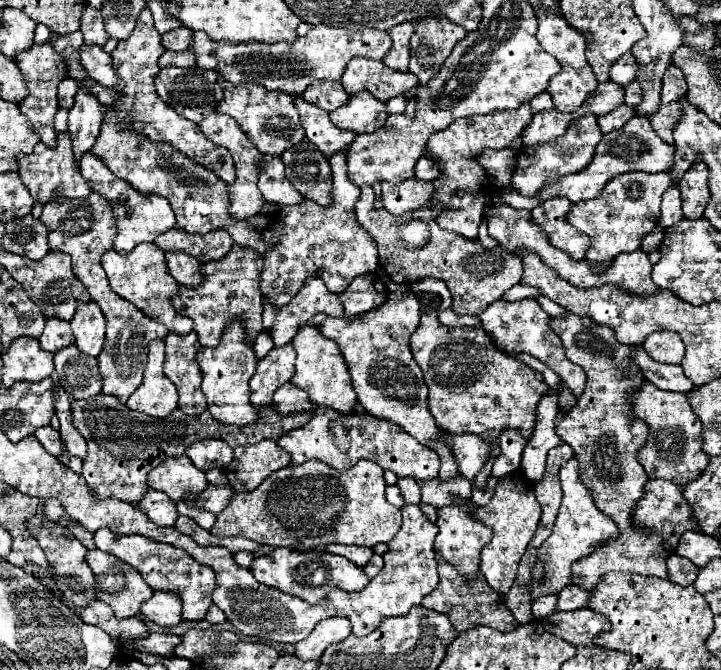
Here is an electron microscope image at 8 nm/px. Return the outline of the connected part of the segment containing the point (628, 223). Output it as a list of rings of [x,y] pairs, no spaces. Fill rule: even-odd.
[[[627,172],[609,180],[605,190],[595,200],[585,200],[573,206],[567,220],[591,238],[591,246],[585,254],[589,262],[601,266],[611,264],[611,260],[621,252],[633,252],[639,248],[641,238],[657,226],[661,196],[667,188],[673,186],[669,174],[645,174],[645,172]]]

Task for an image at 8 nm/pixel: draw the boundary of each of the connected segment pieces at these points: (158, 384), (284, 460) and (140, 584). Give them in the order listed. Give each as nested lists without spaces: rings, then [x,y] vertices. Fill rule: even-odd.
[[[163,342],[149,344],[149,360],[139,390],[131,394],[127,406],[153,418],[163,419],[178,407],[178,393],[174,384],[163,374],[165,350]]]
[[[261,440],[255,446],[235,448],[235,458],[225,468],[225,474],[235,492],[251,492],[271,472],[289,464],[291,456],[275,440]]]
[[[95,548],[95,550],[87,552],[87,562],[95,574],[97,598],[107,602],[119,620],[137,616],[143,602],[153,596],[153,590],[147,586],[147,582],[143,582],[143,576],[137,570],[131,570],[131,566],[127,566],[125,562],[119,562],[119,558],[115,558],[113,554],[107,554],[107,552]]]

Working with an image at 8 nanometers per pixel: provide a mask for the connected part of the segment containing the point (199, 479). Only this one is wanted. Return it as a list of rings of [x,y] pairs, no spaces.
[[[185,454],[163,460],[157,468],[149,472],[147,484],[153,490],[165,492],[175,502],[183,500],[185,494],[199,494],[207,488],[205,472],[195,468]]]

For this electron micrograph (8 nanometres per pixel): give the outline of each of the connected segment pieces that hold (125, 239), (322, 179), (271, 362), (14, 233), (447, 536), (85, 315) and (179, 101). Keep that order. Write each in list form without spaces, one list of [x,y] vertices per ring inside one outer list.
[[[83,154],[79,162],[81,174],[91,182],[91,188],[99,194],[103,194],[111,206],[113,214],[117,218],[117,238],[113,244],[113,250],[119,254],[129,254],[139,242],[153,242],[159,234],[171,230],[175,226],[175,214],[167,202],[167,198],[159,198],[157,194],[139,194],[139,190],[131,188],[129,182],[123,182],[121,178],[115,178],[111,170],[107,170],[105,162],[99,162],[93,154]]]
[[[299,142],[281,154],[285,174],[291,184],[309,200],[321,206],[331,204],[331,166],[323,154],[319,154],[313,142]]]
[[[291,344],[275,346],[265,358],[259,360],[257,372],[253,374],[251,386],[251,402],[255,406],[271,404],[271,398],[279,386],[283,386],[295,370],[295,350]]]
[[[25,216],[25,218],[15,218],[5,224],[5,236],[3,236],[3,248],[27,256],[31,260],[41,260],[51,248],[47,244],[47,226],[39,222],[35,216]]]
[[[445,506],[439,512],[439,534],[435,538],[435,550],[441,552],[441,556],[451,562],[451,566],[465,578],[465,580],[473,580],[475,574],[479,574],[479,566],[481,566],[481,550],[483,546],[491,540],[491,528],[485,526],[483,522],[475,520],[471,514],[467,514],[467,510],[463,506]]]
[[[87,302],[77,308],[71,320],[71,330],[81,352],[89,356],[99,356],[105,340],[105,322],[103,312],[95,302]]]
[[[163,68],[155,78],[157,94],[173,106],[183,118],[199,124],[207,114],[217,112],[217,104],[223,100],[223,90],[219,84],[219,74],[215,70],[199,68]]]

